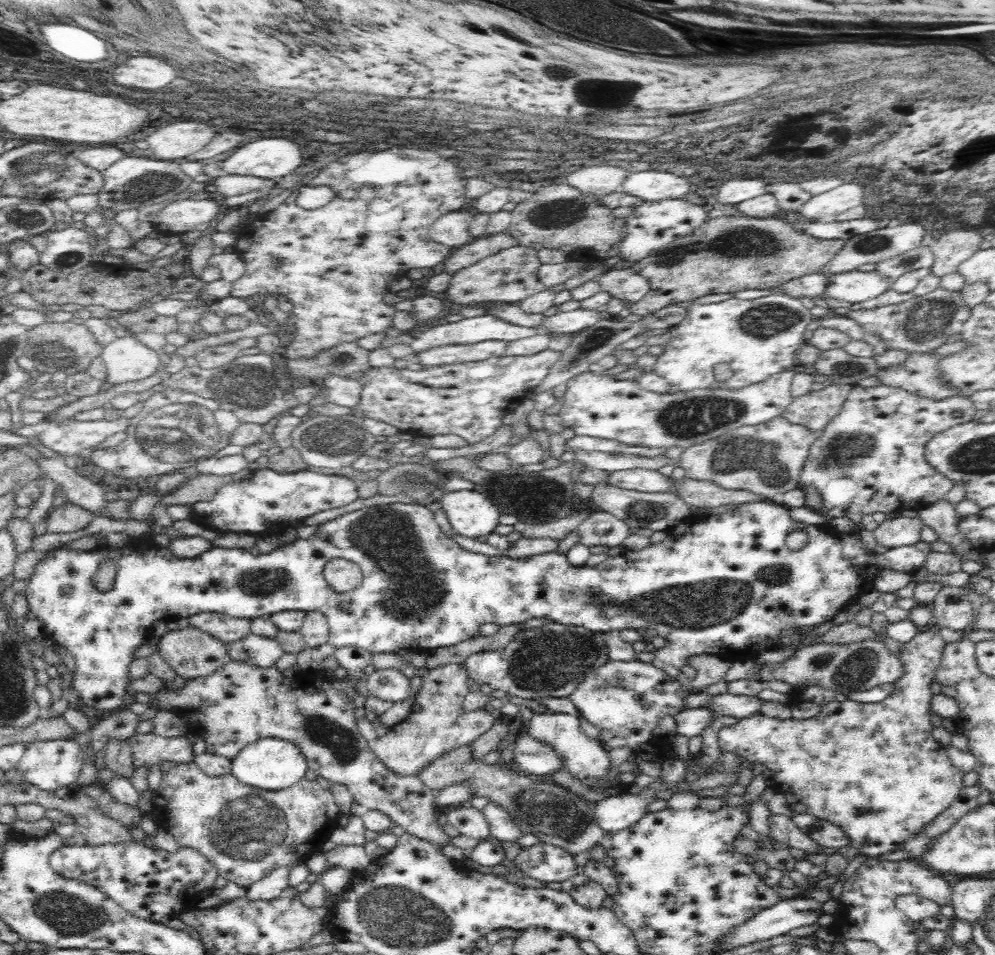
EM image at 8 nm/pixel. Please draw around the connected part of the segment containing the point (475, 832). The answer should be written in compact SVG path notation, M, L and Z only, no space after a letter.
M462 805L447 814L447 822L458 829L459 834L484 841L491 836L490 827L482 812L474 807Z

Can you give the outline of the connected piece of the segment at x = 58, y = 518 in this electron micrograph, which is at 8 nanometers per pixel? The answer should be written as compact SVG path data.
M70 502L54 507L52 512L47 515L44 519L47 522L47 532L56 532L56 534L83 530L95 517L92 512Z

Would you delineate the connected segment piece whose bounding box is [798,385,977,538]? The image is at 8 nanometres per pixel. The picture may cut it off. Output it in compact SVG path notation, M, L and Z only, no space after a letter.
M880 385L851 389L843 406L842 412L822 428L820 436L812 443L798 478L800 488L812 486L820 493L824 505L823 511L826 512L827 518L850 519L854 522L854 529L850 530L850 534L858 538L861 520L866 514L901 512L907 507L919 511L930 503L944 499L946 493L952 490L954 482L938 473L924 458L924 446L932 436L944 432L946 428L974 420L977 410L970 398L954 396L948 400L934 402L930 398L912 396L912 393L902 388Z

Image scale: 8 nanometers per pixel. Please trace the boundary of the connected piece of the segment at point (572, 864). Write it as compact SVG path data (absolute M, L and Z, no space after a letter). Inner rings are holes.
M541 842L529 848L522 847L513 861L524 876L540 882L562 882L578 874L575 856L568 850Z

